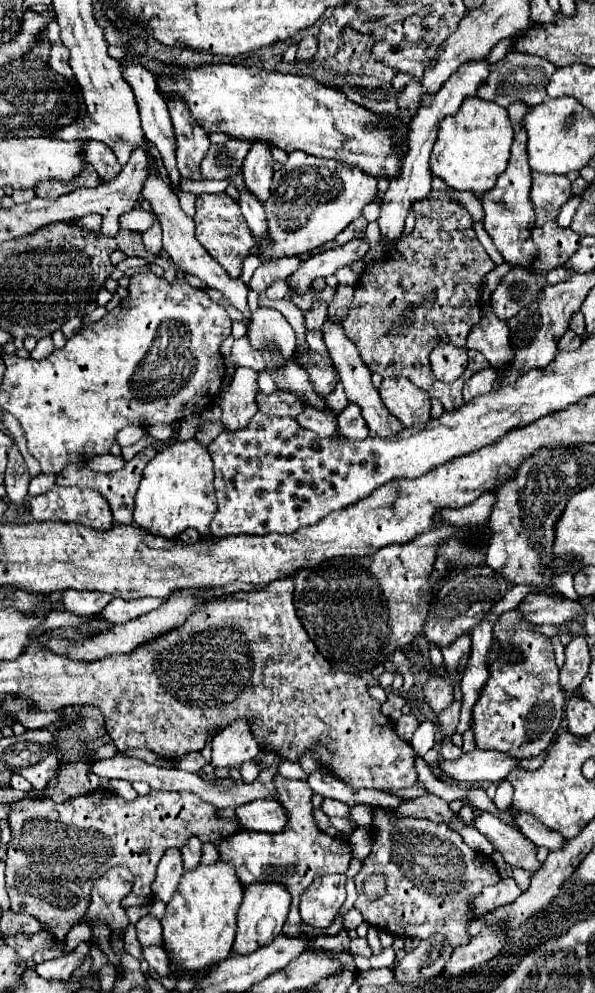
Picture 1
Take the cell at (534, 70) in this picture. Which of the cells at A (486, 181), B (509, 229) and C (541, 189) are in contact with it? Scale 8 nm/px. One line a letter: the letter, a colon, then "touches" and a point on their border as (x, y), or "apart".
A: touches (491, 102)
B: touches (519, 102)
C: apart

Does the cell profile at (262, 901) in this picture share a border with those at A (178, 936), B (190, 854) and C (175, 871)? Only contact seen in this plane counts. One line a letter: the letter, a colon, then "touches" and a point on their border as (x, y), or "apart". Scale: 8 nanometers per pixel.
A: touches (236, 919)
B: apart
C: apart

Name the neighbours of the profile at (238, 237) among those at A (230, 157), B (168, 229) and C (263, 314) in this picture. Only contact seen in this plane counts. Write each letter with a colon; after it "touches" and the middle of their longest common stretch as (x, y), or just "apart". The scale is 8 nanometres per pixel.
A: apart
B: touches (210, 254)
C: apart

